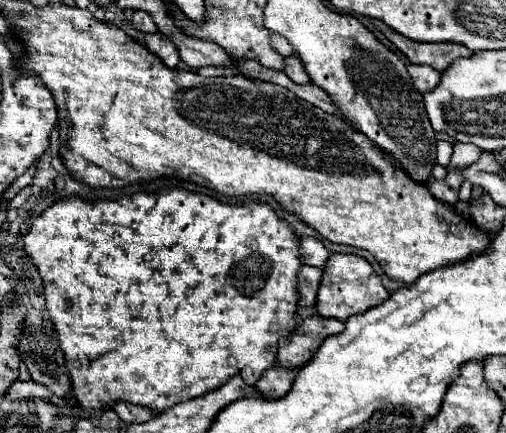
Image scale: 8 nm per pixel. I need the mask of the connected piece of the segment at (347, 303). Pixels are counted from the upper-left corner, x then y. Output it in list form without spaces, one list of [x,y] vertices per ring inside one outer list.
[[[332,253],[328,257],[326,265],[322,267],[322,281],[320,281],[320,289],[318,289],[318,297],[316,297],[316,311],[322,317],[346,321],[350,315],[364,313],[364,311],[380,305],[388,297],[390,297],[390,293],[384,289],[382,279],[378,277],[374,267],[366,259],[362,259],[358,255]]]

